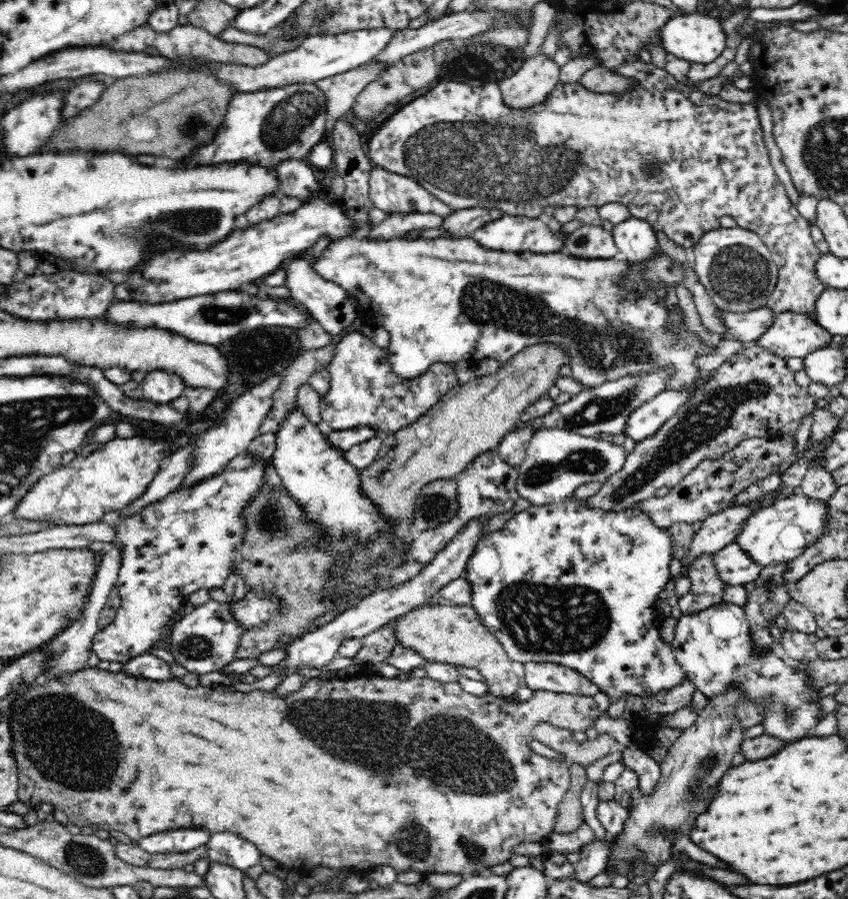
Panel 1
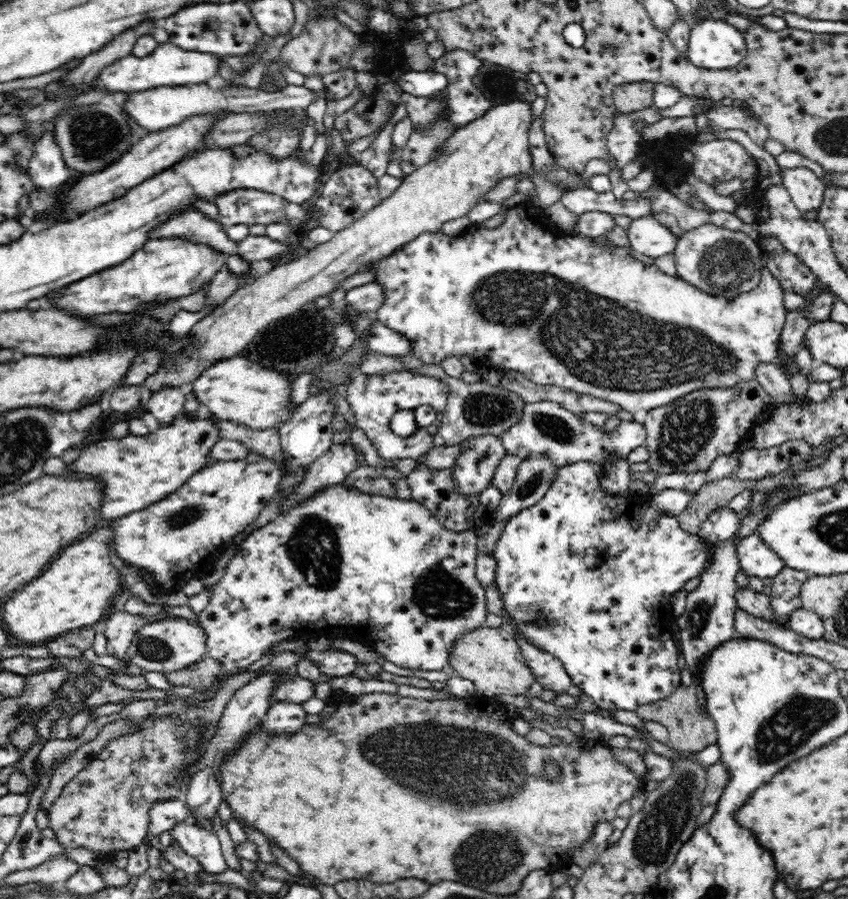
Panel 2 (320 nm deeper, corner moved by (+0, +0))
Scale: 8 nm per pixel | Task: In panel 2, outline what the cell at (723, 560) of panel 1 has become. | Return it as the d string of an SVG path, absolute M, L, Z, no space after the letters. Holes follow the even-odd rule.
M758 533L741 538L737 542L737 557L741 569L749 576L774 578L785 566L785 562L766 544Z

